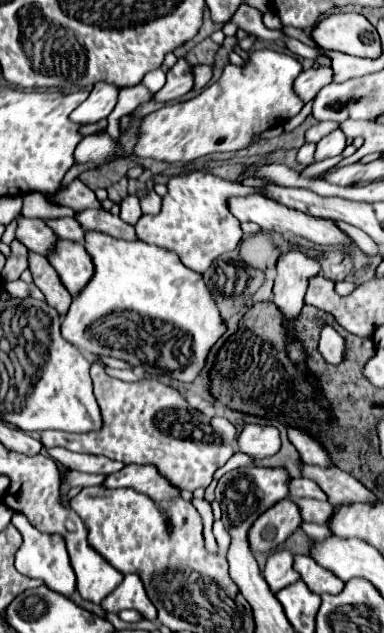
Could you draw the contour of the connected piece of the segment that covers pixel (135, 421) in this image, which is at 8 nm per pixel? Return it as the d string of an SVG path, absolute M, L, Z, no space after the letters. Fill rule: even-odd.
M96 363L90 369L90 377L94 381L94 395L104 417L104 427L94 435L42 431L40 437L44 447L66 447L76 453L106 455L120 463L152 463L170 479L170 483L176 483L176 487L186 491L208 487L212 473L234 455L238 443L236 427L224 417L208 417L196 409L194 435L194 409L176 389L156 379L126 383L108 377Z

